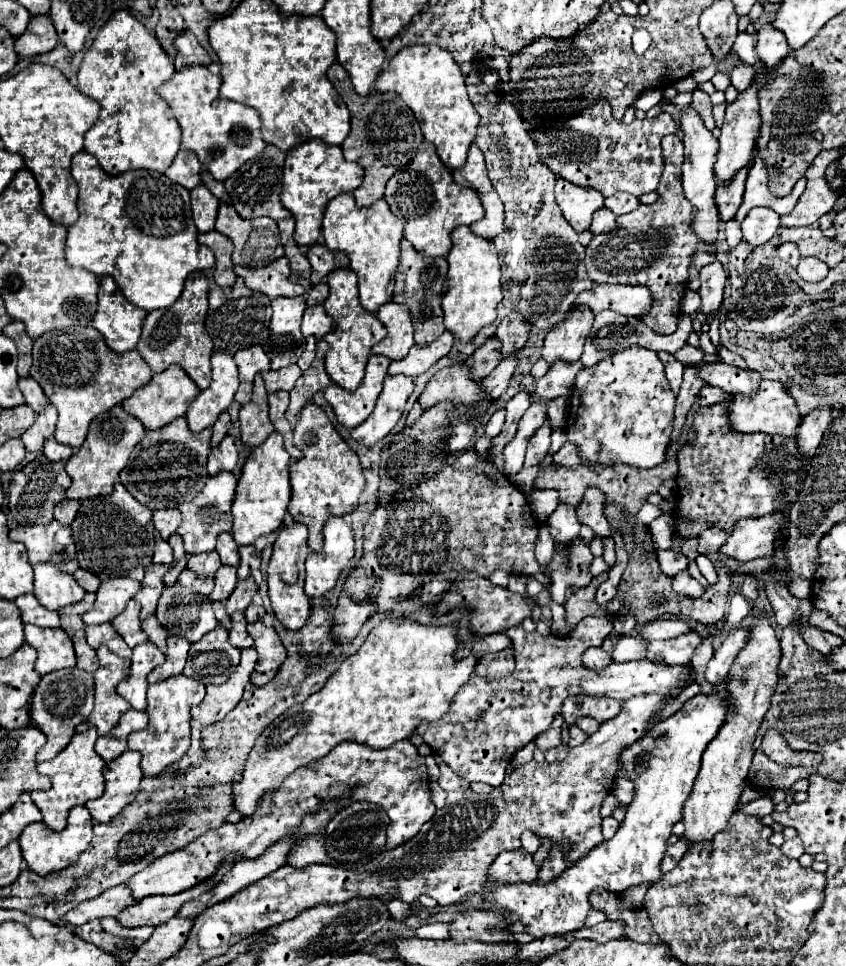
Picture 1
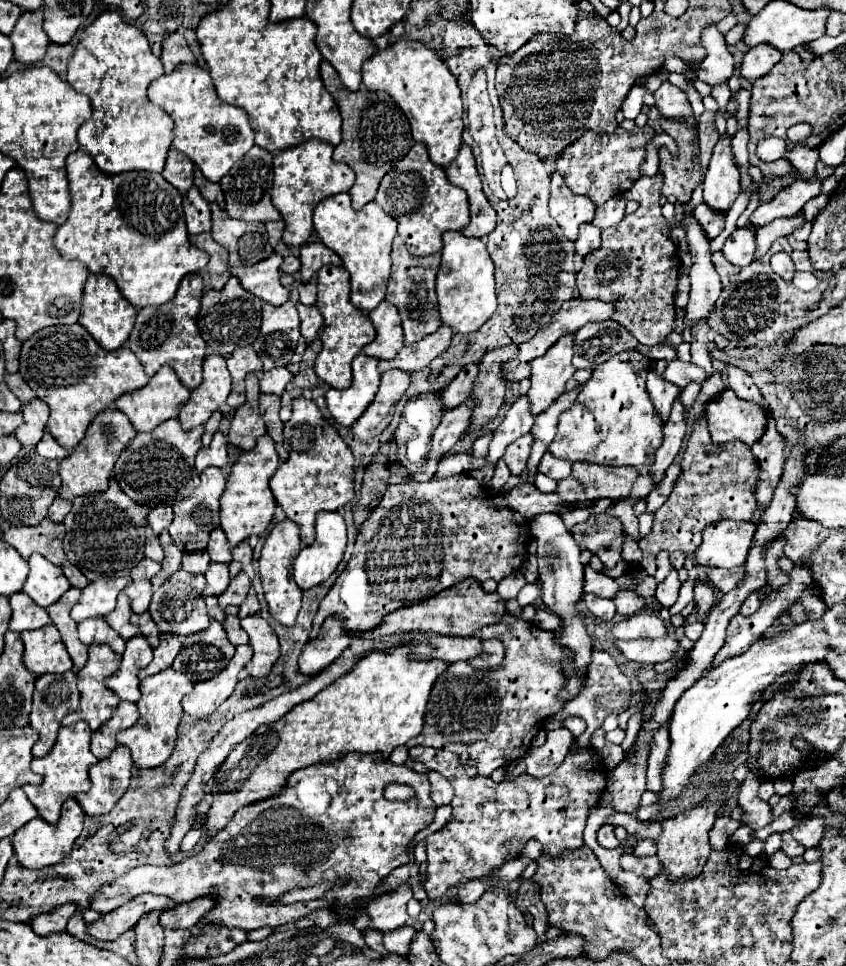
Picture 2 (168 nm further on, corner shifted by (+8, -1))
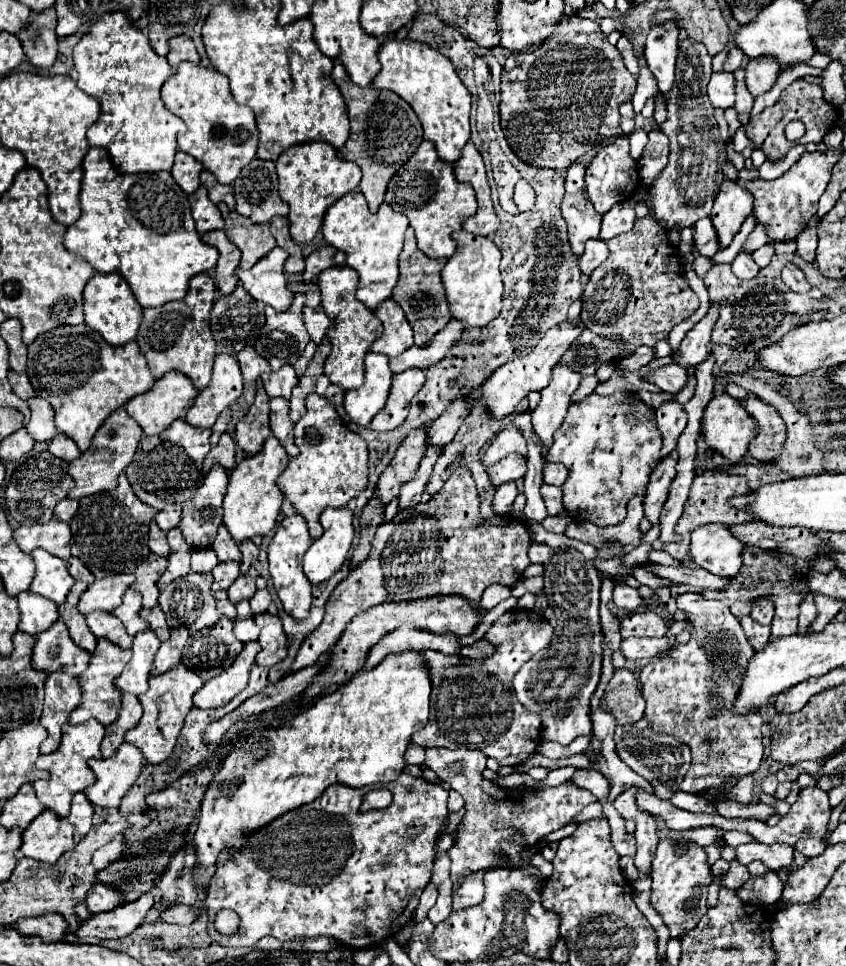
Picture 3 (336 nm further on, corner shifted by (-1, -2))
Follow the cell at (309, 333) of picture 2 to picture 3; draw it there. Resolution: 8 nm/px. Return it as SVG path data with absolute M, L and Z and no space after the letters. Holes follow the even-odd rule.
M319 306L319 308L303 308L303 322L305 322L305 328L307 328L307 332L309 332L309 336L311 336L311 340L315 342L315 344L321 344L321 340L323 340L323 336L325 336L325 332L327 332L327 328L329 328L329 318L327 318L327 314L323 312L323 308Z

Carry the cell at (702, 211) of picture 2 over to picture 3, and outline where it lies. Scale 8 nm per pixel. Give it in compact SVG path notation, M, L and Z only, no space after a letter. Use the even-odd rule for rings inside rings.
M709 218L699 220L693 228L693 244L697 246L697 254L711 258L719 248L717 248L717 234L713 232L713 224Z

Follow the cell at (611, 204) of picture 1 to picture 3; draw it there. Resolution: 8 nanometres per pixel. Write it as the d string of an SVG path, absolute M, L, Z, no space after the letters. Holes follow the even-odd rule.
M625 200L621 204L615 204L607 214L603 214L603 226L601 226L601 240L611 240L623 232L629 232L635 222L635 212L633 212L635 202Z

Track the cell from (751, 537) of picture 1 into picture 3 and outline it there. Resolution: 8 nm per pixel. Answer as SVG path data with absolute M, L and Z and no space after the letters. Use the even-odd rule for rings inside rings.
M703 524L691 532L689 558L715 576L733 578L741 570L741 548L725 524Z

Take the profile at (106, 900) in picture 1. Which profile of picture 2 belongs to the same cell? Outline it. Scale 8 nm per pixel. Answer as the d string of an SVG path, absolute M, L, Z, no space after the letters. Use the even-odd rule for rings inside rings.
M66 903L64 907L56 907L56 911L38 915L30 925L38 935L52 935L52 933L60 933L66 929L68 919L78 913L80 907L76 903Z

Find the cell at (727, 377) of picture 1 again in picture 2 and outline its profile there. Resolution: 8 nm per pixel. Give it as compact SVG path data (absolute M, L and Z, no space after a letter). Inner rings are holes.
M678 359L670 361L662 375L664 375L664 379L678 385L680 389L684 389L688 383L700 383L702 385L708 379L704 369L700 369L694 363L684 363L684 361L678 361Z

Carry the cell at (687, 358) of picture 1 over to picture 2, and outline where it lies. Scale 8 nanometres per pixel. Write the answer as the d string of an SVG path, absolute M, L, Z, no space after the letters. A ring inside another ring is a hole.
M638 345L636 347L640 353L646 353L650 359L658 361L658 359L664 359L664 361L672 361L676 359L676 351L672 347L666 347L666 345L654 345L654 347L644 347L644 345Z

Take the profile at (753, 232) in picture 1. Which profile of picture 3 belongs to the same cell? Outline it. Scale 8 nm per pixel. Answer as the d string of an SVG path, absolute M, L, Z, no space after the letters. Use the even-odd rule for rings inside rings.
M739 252L737 258L733 260L731 270L741 280L753 280L757 276L757 272L759 272L759 266L753 262L751 256L745 256L745 252Z

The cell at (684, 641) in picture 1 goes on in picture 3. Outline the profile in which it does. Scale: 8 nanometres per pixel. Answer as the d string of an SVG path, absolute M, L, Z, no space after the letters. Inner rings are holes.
M665 636L663 638L629 638L621 642L621 654L627 660L651 660L667 652L669 648L671 646Z

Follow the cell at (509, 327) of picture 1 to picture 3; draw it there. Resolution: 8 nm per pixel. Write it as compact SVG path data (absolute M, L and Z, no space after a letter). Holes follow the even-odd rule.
M475 404L473 410L471 410L471 414L465 418L465 422L461 424L459 432L455 434L455 438L445 446L445 450L443 450L441 456L437 458L437 462L435 462L435 466L433 466L433 474L431 474L431 478L429 478L427 486L425 486L425 492L429 492L429 494L439 492L439 490L443 488L443 484L447 482L449 474L451 474L455 468L467 466L467 468L473 472L473 478L475 478L475 484L477 484L477 490L479 490L479 496L481 496L481 518L483 518L485 522L491 520L491 518L495 516L495 512L493 512L493 508L491 508L491 500L493 500L495 490L493 490L493 486L491 486L491 482L489 482L489 476L487 476L487 472L485 472L485 466L481 464L481 454L479 454L479 452L481 452L483 446L501 430L501 426L503 426L501 420L493 420L493 418L489 416L489 412L485 412L485 408L481 408L481 404Z

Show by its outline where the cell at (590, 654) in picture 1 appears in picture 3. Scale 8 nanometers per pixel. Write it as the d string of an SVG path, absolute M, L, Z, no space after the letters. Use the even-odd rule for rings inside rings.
M627 668L615 670L615 676L609 682L603 700L605 708L613 712L617 724L637 722L645 716L645 700L641 696L641 684L637 682L635 674Z

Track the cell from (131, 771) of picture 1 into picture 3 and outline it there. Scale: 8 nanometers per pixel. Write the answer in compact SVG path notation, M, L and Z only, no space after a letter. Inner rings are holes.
M123 742L119 750L107 760L89 760L97 782L85 788L85 796L99 808L117 808L125 792L135 784L145 758L133 744Z

